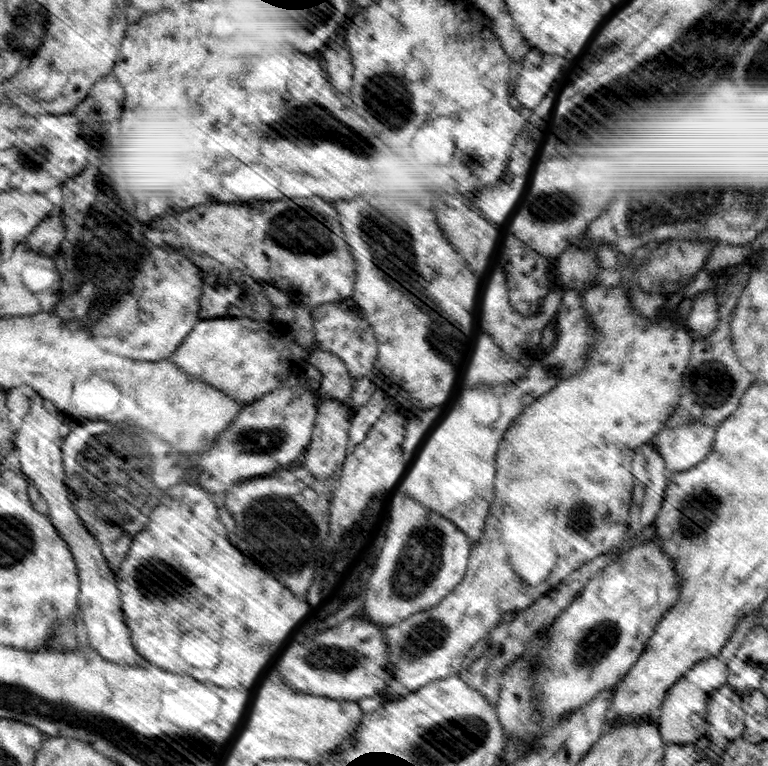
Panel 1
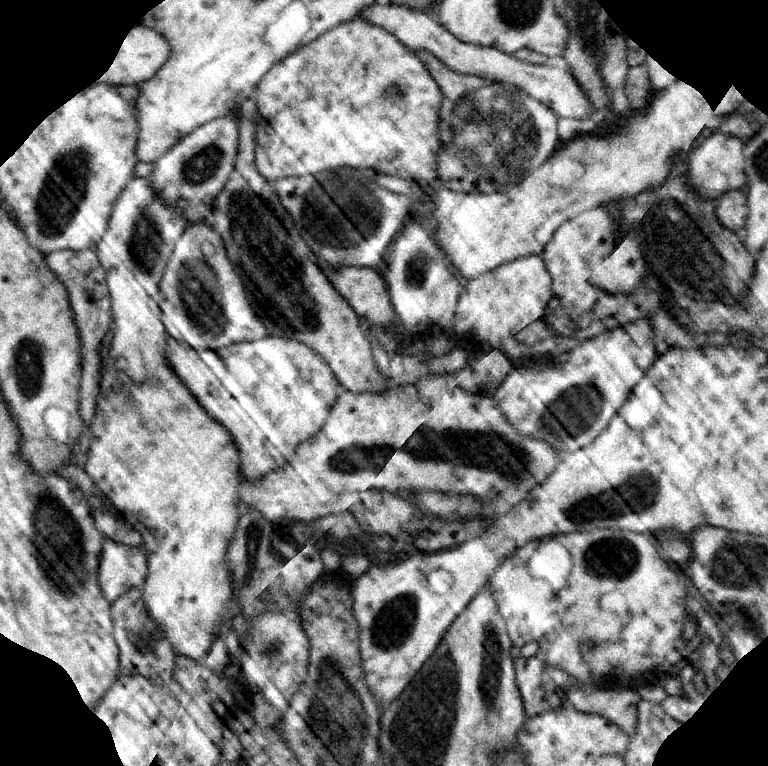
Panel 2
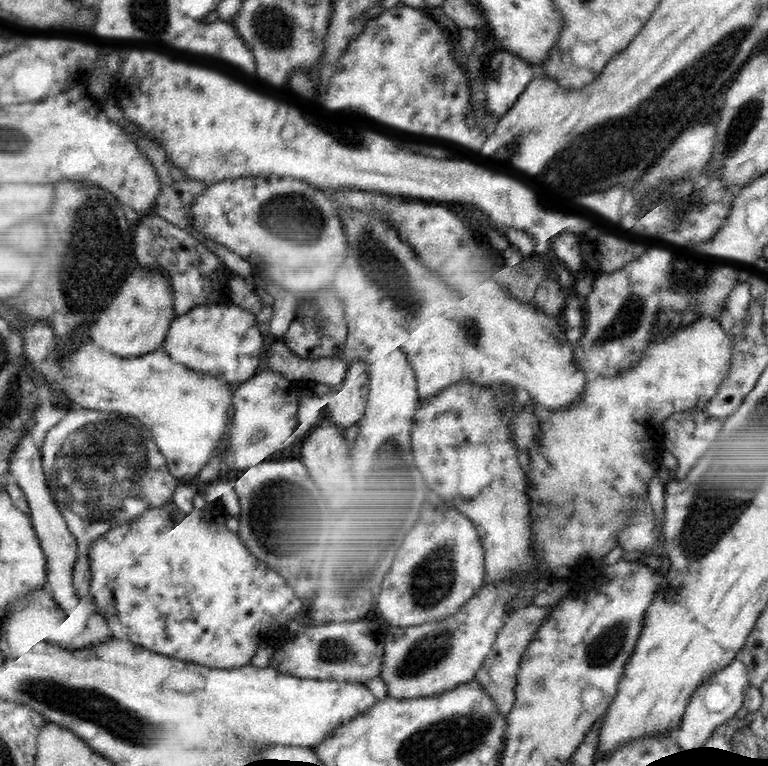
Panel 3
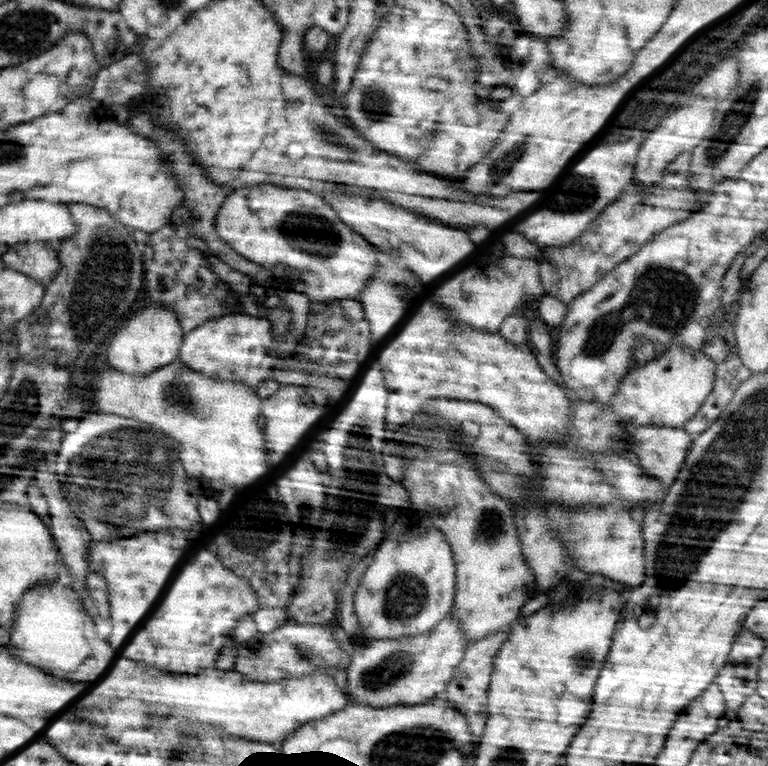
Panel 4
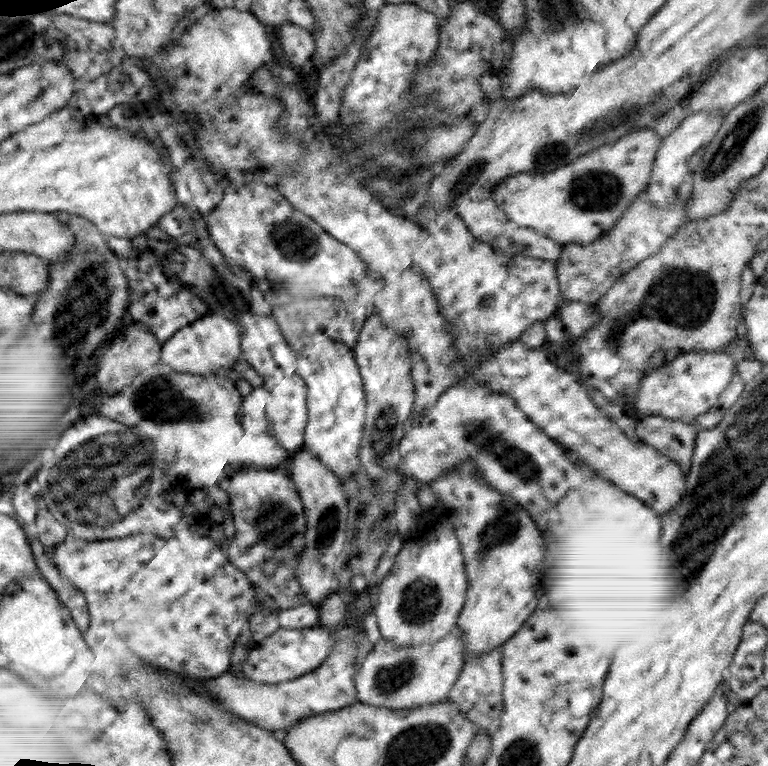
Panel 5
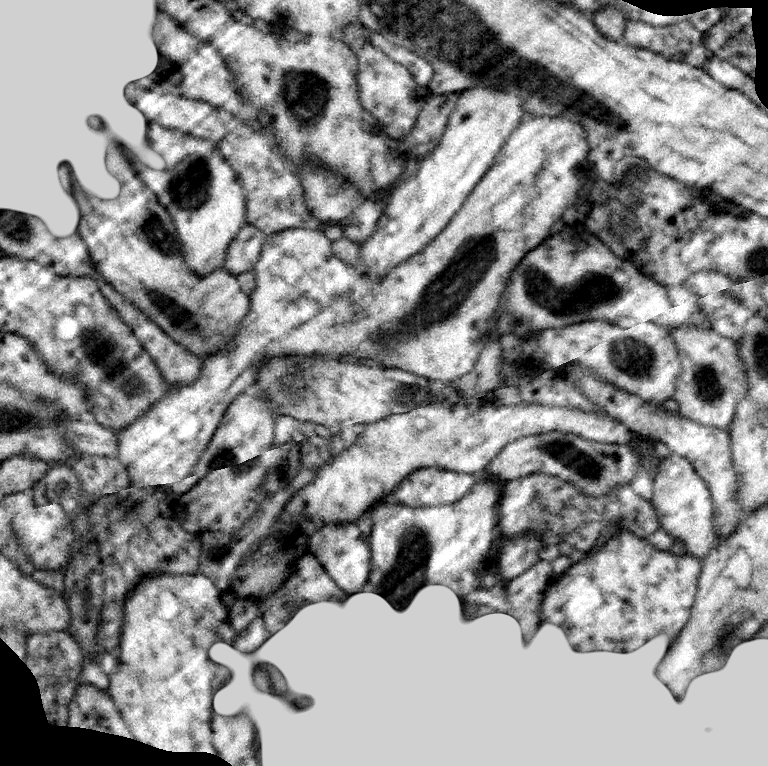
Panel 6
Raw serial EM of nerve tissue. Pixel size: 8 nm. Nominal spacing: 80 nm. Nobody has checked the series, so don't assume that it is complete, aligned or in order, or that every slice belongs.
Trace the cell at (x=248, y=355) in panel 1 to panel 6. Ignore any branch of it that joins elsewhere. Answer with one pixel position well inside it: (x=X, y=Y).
(x=346, y=555)

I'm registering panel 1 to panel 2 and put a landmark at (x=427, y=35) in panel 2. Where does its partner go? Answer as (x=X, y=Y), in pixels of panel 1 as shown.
(x=91, y=591)

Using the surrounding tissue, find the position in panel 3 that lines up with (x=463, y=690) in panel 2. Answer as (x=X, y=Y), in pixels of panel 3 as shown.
(x=555, y=146)

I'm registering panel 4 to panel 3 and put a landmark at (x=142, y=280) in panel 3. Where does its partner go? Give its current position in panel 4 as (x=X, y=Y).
(x=155, y=295)

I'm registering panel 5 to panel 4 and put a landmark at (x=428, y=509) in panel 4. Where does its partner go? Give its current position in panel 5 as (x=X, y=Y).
(x=446, y=504)

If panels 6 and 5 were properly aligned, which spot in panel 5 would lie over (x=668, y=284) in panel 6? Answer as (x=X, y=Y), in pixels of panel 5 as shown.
(x=497, y=666)

